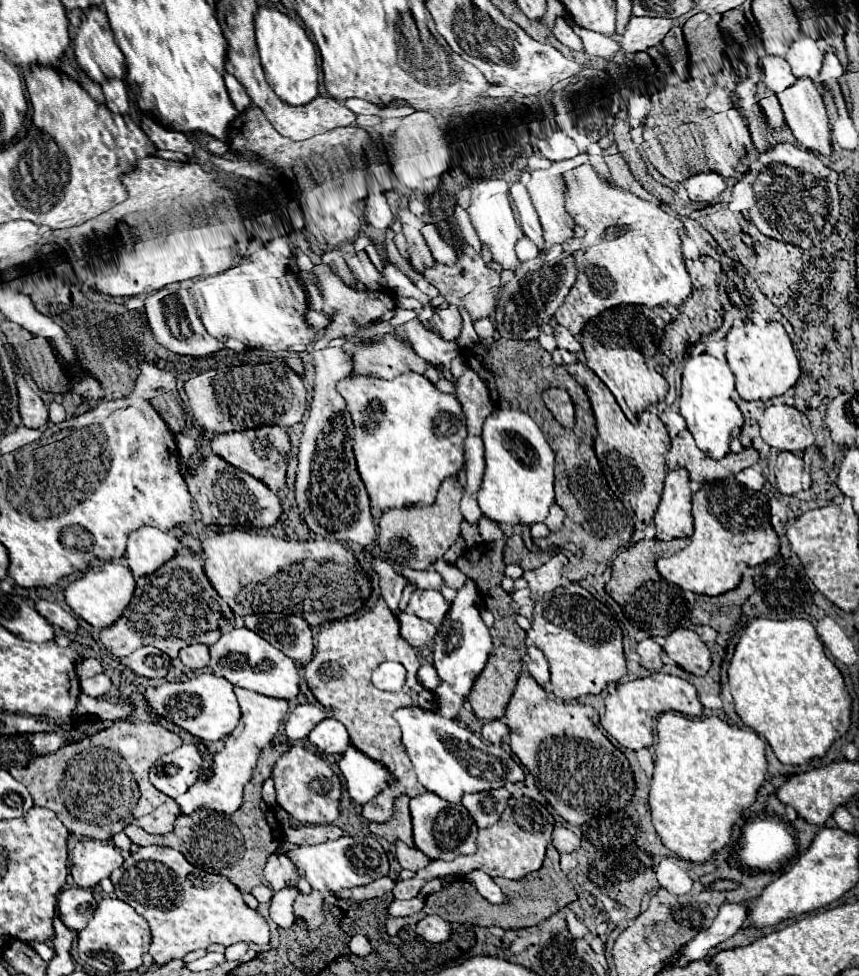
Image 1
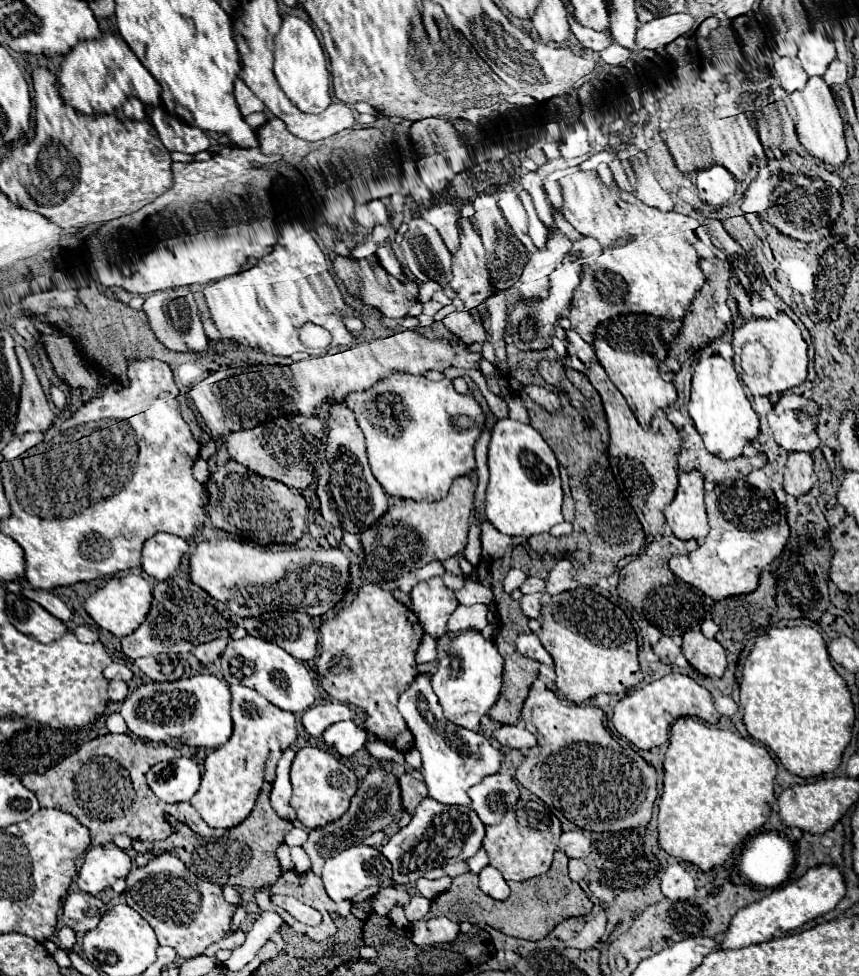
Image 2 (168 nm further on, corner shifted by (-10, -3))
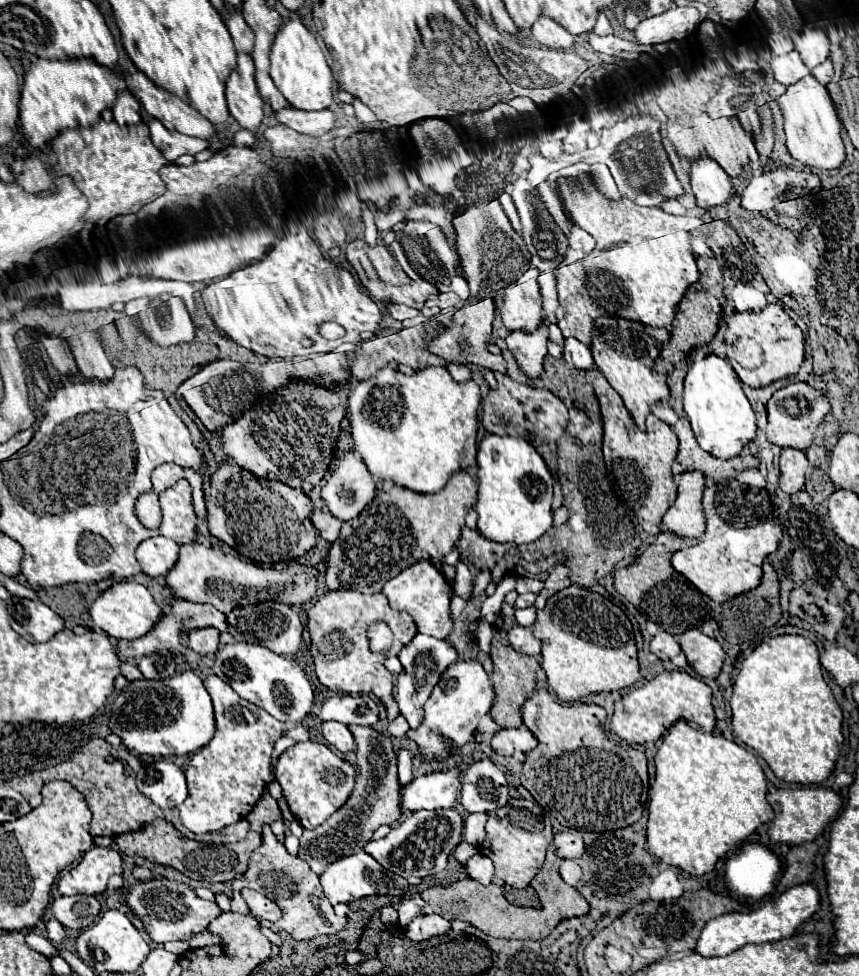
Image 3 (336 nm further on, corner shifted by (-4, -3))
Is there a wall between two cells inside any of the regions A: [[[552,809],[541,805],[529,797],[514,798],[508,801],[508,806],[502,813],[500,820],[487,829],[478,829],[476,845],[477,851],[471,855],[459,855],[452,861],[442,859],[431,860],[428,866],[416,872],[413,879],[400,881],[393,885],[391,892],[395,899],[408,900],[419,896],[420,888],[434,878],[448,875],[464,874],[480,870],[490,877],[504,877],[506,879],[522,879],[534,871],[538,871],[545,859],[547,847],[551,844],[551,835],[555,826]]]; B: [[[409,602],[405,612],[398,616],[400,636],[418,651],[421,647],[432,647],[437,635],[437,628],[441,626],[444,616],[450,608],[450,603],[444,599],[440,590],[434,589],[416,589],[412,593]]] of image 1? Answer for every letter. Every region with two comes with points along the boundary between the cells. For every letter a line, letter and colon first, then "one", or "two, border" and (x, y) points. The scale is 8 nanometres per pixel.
A: one
B: two, border (404, 612), (415, 614), (429, 621), (436, 628)

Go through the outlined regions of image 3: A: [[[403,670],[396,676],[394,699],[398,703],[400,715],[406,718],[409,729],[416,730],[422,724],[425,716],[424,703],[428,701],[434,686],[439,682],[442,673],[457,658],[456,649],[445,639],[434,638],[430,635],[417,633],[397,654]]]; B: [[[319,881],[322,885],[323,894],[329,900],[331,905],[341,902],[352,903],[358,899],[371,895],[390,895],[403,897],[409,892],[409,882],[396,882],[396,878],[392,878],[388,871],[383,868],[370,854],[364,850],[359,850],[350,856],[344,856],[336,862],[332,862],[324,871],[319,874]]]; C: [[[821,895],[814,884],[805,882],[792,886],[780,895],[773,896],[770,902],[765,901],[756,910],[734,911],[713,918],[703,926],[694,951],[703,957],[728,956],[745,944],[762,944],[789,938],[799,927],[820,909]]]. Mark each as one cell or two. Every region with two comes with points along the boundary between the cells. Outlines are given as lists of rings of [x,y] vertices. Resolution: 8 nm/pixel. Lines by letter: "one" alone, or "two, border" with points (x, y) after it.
A: one
B: one
C: one

